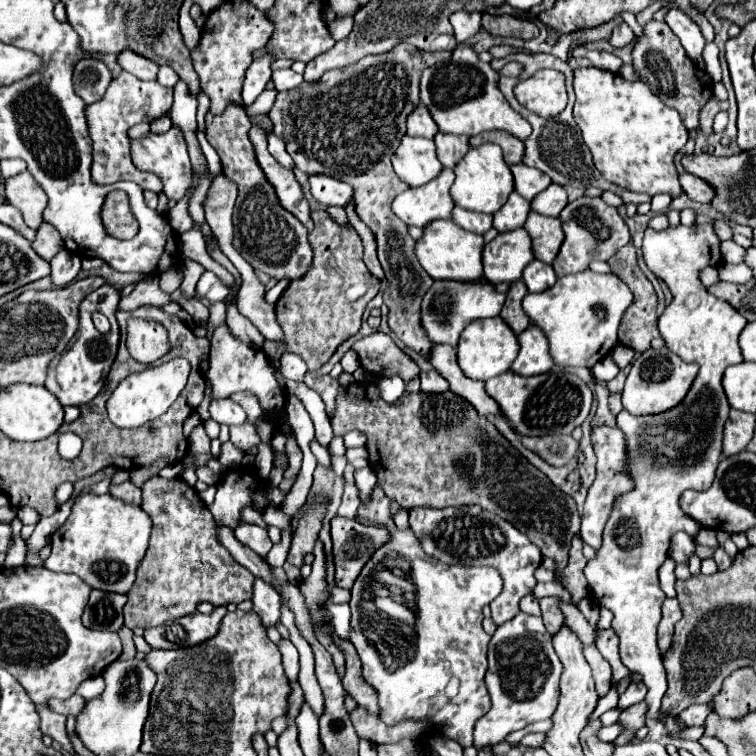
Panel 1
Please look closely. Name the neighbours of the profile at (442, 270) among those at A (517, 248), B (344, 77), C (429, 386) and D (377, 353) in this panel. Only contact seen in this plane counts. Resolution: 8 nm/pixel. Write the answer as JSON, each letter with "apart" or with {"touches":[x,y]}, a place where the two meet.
{"A":{"touches":[482,263]},"B":{"touches":[420,263]},"C":"apart","D":"apart"}

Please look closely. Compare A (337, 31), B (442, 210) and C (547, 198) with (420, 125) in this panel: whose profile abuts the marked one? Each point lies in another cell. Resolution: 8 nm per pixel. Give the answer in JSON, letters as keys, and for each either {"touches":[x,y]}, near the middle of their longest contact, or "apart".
{"A":"apart","B":"apart","C":"apart"}

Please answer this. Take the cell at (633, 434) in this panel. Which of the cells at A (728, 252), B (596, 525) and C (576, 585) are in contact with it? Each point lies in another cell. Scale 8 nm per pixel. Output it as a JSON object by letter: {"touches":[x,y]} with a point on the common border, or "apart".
{"A":{"touches":[720,252]},"B":{"touches":[621,494]},"C":{"touches":[584,574]}}

